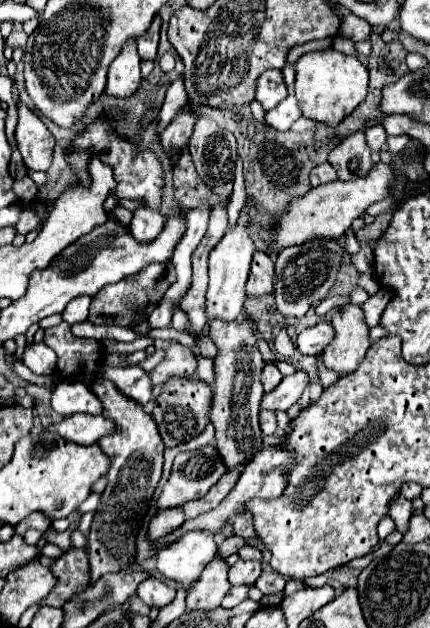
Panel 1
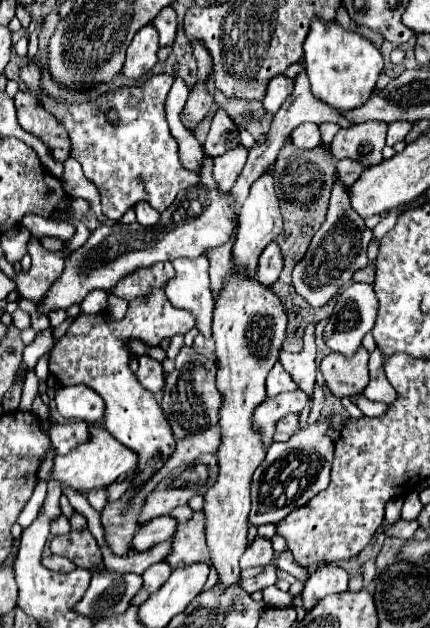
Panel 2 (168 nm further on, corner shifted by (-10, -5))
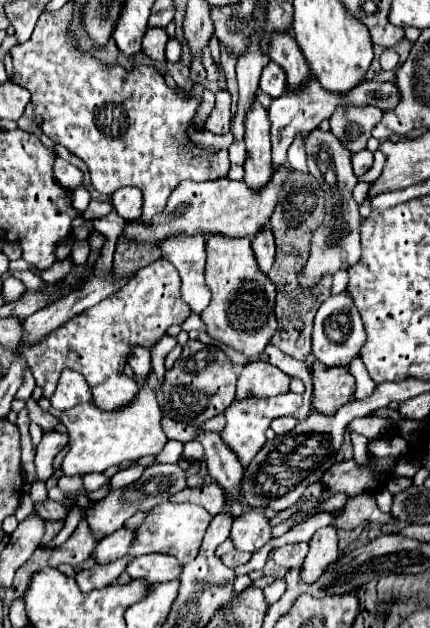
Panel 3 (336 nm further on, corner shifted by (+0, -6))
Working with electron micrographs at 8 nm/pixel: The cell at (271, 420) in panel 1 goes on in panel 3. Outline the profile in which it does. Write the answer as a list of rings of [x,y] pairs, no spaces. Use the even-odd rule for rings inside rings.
[[[278,417],[278,419],[272,421],[270,429],[274,429],[276,435],[284,435],[284,433],[292,431],[292,427],[296,427],[296,423],[298,423],[298,421],[296,421],[294,417]]]

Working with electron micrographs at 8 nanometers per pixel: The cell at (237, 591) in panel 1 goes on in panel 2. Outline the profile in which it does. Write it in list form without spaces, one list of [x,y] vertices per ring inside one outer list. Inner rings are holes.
[[[274,556],[274,558],[264,566],[264,570],[262,570],[258,576],[248,578],[248,580],[240,580],[240,586],[242,586],[248,594],[252,594],[252,592],[256,592],[256,590],[262,590],[262,588],[266,588],[266,586],[276,584],[276,572],[278,572],[278,566],[276,566],[276,556]]]

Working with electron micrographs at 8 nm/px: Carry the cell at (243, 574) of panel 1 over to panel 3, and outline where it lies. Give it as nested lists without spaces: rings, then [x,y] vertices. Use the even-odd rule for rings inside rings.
[[[246,507],[246,513],[234,521],[230,539],[234,543],[234,549],[254,553],[262,545],[266,545],[270,537],[270,525],[268,519],[262,515],[262,509]]]

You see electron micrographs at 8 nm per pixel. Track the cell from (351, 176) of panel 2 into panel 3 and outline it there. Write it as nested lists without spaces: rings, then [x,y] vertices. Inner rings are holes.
[[[364,149],[364,151],[360,151],[360,153],[354,153],[354,155],[352,155],[354,175],[356,175],[356,177],[362,177],[362,175],[372,167],[372,161],[374,161],[374,157],[372,157],[372,153],[370,153],[368,149]]]

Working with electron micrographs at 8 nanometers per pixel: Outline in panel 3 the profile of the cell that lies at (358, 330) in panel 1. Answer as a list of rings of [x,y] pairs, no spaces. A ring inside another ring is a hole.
[[[320,361],[312,365],[314,395],[312,407],[324,415],[332,415],[338,407],[348,403],[354,395],[356,383],[348,367],[324,367]]]

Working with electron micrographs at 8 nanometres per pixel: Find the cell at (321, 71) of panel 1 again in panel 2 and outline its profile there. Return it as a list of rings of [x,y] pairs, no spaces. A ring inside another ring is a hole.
[[[312,18],[310,22],[310,30],[304,40],[304,62],[314,96],[322,98],[336,110],[362,106],[362,102],[366,102],[374,92],[376,80],[382,72],[382,54],[368,38],[358,32],[344,30],[336,20],[326,22],[322,18]]]

